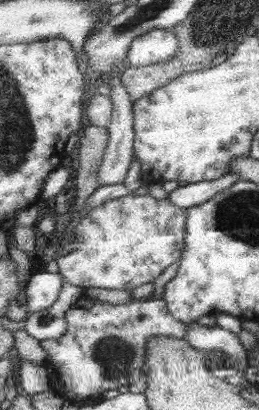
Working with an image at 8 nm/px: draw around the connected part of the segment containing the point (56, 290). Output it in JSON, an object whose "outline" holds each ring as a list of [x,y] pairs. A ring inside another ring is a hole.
{"outline":[[[47,271],[34,272],[25,290],[26,319],[31,315],[51,308],[59,298],[64,285],[63,275]]]}

